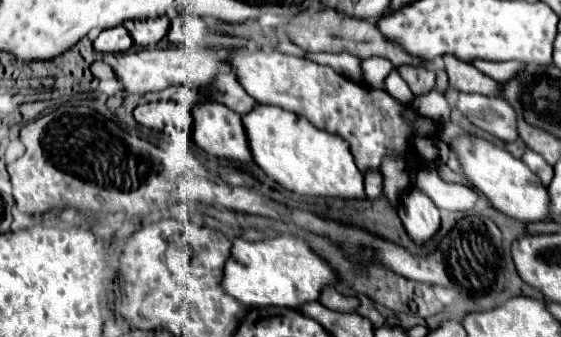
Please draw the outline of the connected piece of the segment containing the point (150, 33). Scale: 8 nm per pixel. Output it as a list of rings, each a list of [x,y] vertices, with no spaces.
[[[159,16],[149,20],[129,20],[123,26],[129,30],[137,46],[151,46],[151,44],[157,44],[167,34],[169,20],[167,16]]]

